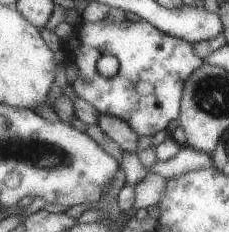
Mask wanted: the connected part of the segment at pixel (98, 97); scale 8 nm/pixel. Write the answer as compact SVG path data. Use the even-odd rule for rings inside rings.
M101 19L94 23L82 21L73 27L71 38L72 57L80 77L71 83L78 98L87 101L101 114L114 116L128 124L138 135L154 135L164 130L168 121L179 117L183 87L188 76L203 64L202 58L194 55L192 44L183 39L162 33L146 20L119 23ZM110 53L119 61L116 75L106 77L96 71L100 55ZM138 81L152 85L147 95L136 92Z

